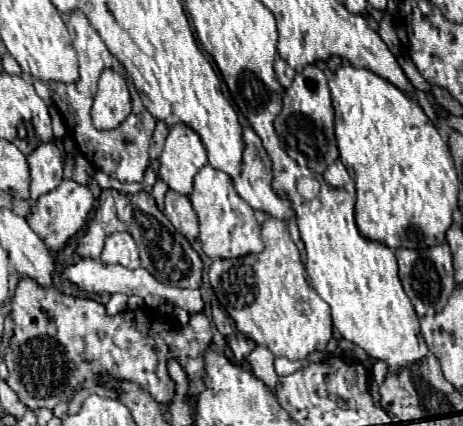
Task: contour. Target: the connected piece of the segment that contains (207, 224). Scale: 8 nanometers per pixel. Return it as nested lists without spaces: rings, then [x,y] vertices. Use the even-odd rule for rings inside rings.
[[[204,166],[194,178],[194,192],[190,194],[192,208],[200,220],[200,242],[202,250],[210,258],[240,258],[246,254],[258,254],[264,250],[264,242],[260,240],[260,224],[254,218],[254,210],[234,192],[232,178],[212,168]]]

